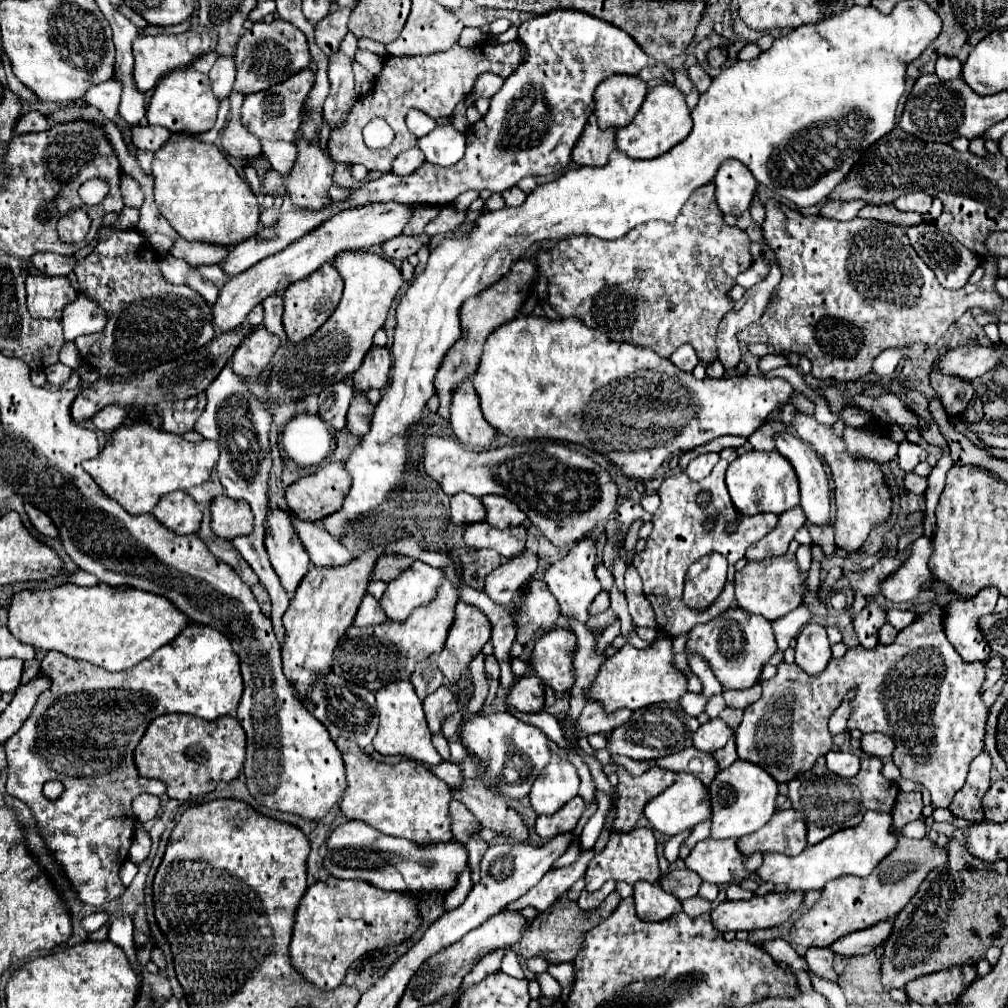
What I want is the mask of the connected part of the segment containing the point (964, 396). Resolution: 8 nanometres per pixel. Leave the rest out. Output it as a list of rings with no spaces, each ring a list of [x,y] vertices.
[[[936,366],[930,376],[930,384],[940,394],[940,400],[946,412],[952,416],[964,412],[976,394],[970,382],[962,382],[962,378],[954,378],[952,374],[942,374]]]

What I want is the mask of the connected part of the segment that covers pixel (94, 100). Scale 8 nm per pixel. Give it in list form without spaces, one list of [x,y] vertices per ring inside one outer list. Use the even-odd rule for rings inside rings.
[[[110,78],[108,82],[102,82],[98,86],[92,86],[86,92],[86,98],[82,98],[86,104],[92,104],[94,108],[98,108],[106,118],[116,120],[118,116],[118,107],[122,93],[122,84],[116,82],[114,78]]]

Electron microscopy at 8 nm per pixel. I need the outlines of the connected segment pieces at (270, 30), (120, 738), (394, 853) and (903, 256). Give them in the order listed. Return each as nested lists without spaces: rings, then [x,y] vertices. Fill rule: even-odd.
[[[272,20],[272,22],[254,22],[240,38],[234,62],[236,62],[236,84],[234,90],[240,94],[254,94],[260,90],[268,90],[270,86],[284,82],[290,74],[306,68],[312,60],[308,50],[306,36],[286,20]]]
[[[192,622],[172,644],[160,648],[152,658],[126,672],[106,672],[94,664],[70,660],[58,652],[48,652],[40,662],[40,674],[46,674],[52,680],[50,688],[38,696],[38,702],[22,728],[6,740],[6,792],[30,808],[48,852],[64,870],[72,890],[78,894],[78,900],[88,906],[104,908],[108,902],[118,900],[126,890],[118,872],[128,860],[130,842],[134,840],[138,822],[132,812],[132,800],[144,792],[154,796],[162,796],[166,792],[164,782],[146,780],[138,774],[134,764],[134,748],[138,740],[146,732],[148,724],[162,714],[184,712],[204,720],[214,720],[224,714],[234,716],[242,698],[240,660],[224,634],[216,628]],[[48,780],[60,780],[64,784],[64,792],[58,800],[48,800],[42,794],[42,786]]]
[[[348,820],[340,824],[328,838],[324,866],[336,878],[364,880],[380,890],[446,894],[456,886],[460,872],[464,872],[468,866],[468,852],[456,840],[440,842],[438,846],[418,846],[416,842],[404,838],[380,834],[366,822]]]
[[[768,200],[764,208],[766,220],[762,224],[762,236],[776,256],[782,270],[782,280],[774,288],[774,296],[770,298],[762,318],[742,332],[742,340],[748,344],[772,344],[782,354],[796,352],[808,356],[812,362],[812,374],[816,378],[858,380],[872,370],[874,358],[886,348],[906,346],[918,340],[932,346],[966,310],[976,306],[986,312],[996,312],[1004,302],[1004,298],[994,290],[998,276],[992,262],[984,264],[986,274],[978,284],[946,290],[916,254],[908,236],[904,234],[904,228],[900,226],[862,218],[838,222],[820,216],[802,216],[776,200]]]

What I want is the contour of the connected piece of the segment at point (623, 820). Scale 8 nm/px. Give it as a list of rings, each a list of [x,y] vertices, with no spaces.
[[[618,766],[618,814],[614,820],[616,832],[628,832],[636,826],[638,818],[644,816],[644,806],[670,784],[674,784],[676,772],[666,768],[650,768],[642,776],[630,776],[624,766]]]

